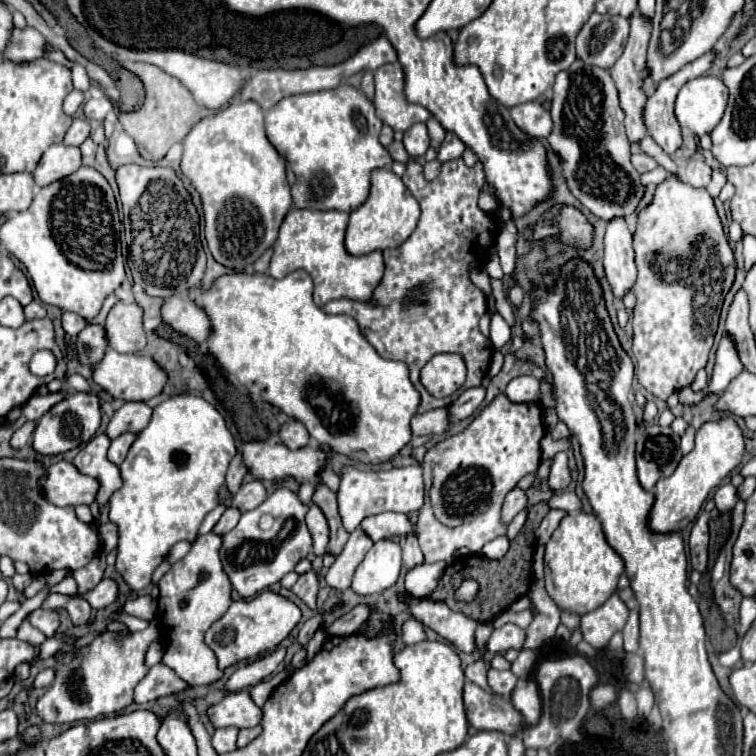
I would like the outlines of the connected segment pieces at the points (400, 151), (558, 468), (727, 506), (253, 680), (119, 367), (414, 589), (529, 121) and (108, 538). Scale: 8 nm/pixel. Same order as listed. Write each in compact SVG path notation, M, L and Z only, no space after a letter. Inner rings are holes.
M391 142L391 146L387 146L387 152L391 154L391 158L395 162L403 162L405 164L409 160L409 156L407 156L407 152L405 152L405 148L403 148L401 142Z
M557 452L553 456L551 474L549 474L549 488L551 490L563 490L571 482L571 474L567 468L567 452Z
M723 484L723 486L717 488L713 500L715 500L719 512L729 512L729 510L733 510L733 506L737 502L737 492L731 484Z
M285 648L275 650L273 654L267 654L255 662L249 662L241 668L237 668L225 682L225 690L227 692L239 692L239 690L247 690L263 680L267 680L269 676L273 676L279 666L283 664L285 658Z
M107 348L107 354L93 368L93 382L103 390L107 390L113 398L121 400L135 400L135 402L149 400L161 394L165 380L167 380L165 370L153 358L141 354L119 354L111 348Z
M433 562L433 564L419 564L419 566L413 566L411 570L407 570L405 574L405 590L415 596L415 598L423 598L423 596L429 596L441 576L443 576L443 570L445 570L445 562Z
M541 102L519 104L519 106L513 106L509 112L511 112L511 118L515 120L515 124L523 132L527 132L529 136L547 138L551 134L551 130L553 130L551 114Z
M107 520L97 528L97 532L99 532L103 552L111 552L117 546L117 526Z

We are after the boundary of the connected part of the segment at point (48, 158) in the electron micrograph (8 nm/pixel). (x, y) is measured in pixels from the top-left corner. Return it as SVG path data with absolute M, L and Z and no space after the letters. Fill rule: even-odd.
M51 144L35 172L33 172L33 178L35 178L35 184L37 186L47 186L55 180L61 180L69 174L73 174L75 170L79 170L81 166L81 152L77 146L67 146L67 144Z

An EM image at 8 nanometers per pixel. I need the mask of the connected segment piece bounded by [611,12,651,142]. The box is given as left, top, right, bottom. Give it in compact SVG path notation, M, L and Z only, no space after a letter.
M635 12L631 16L629 42L627 42L621 58L611 68L611 76L613 76L617 90L619 90L619 102L621 102L621 108L625 112L625 132L627 132L627 138L631 142L639 142L647 134L647 130L643 126L643 102L647 100L647 94L643 92L643 78L645 78L645 56L647 56L649 36L651 36L651 20L647 20Z

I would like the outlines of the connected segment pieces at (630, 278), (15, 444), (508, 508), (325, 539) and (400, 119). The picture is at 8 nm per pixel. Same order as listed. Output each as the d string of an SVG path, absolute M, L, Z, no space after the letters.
M611 218L605 232L605 272L607 280L613 286L617 298L625 296L633 288L637 278L637 268L633 260L631 232L625 218Z
M27 422L27 424L23 424L21 428L17 428L17 430L13 432L13 436L11 436L11 448L13 448L13 450L23 448L23 446L27 444L27 440L31 438L33 428L35 428L35 422Z
M515 486L505 496L505 502L503 502L503 520L511 522L525 506L527 506L527 494L525 494L525 490L521 490L521 488Z
M313 502L309 504L309 512L307 512L307 528L313 536L313 552L315 556L323 556L327 552L327 544L329 544L329 526L327 520L323 516L323 512L319 510L319 506L315 506Z
M399 62L383 64L375 72L375 112L383 120L383 124L391 126L393 130L405 132L415 122L427 122L431 114L417 104L409 104L405 100L405 74Z

